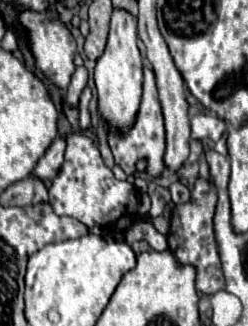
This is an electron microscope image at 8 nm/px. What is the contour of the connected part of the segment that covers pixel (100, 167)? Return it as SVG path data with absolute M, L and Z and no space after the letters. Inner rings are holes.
M70 133L66 141L68 141L68 147L66 147L64 163L48 189L52 209L58 215L74 217L88 227L116 225L122 217L126 219L134 217L136 207L138 207L136 187L128 181L118 181L114 177L114 173L102 161L102 155L96 143L84 133Z

